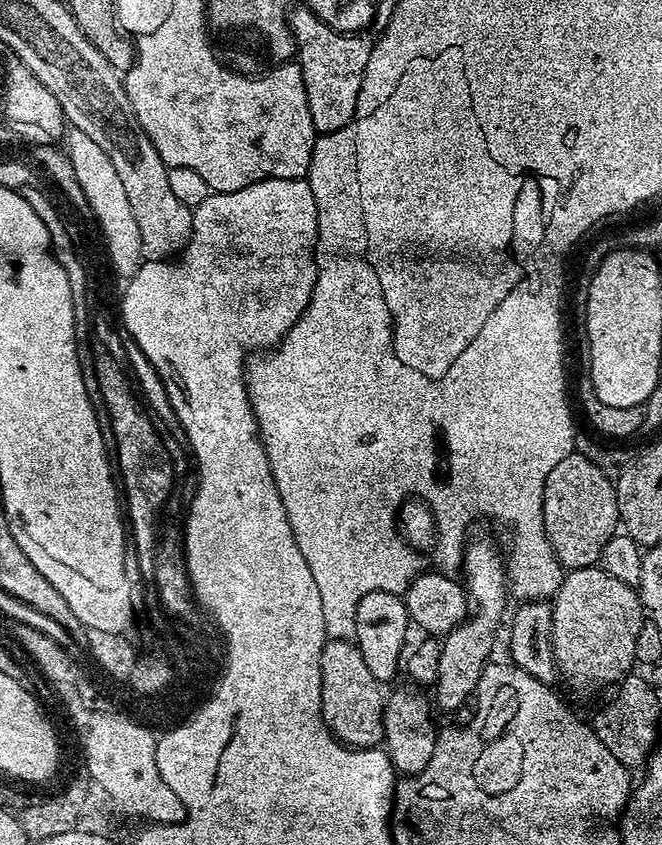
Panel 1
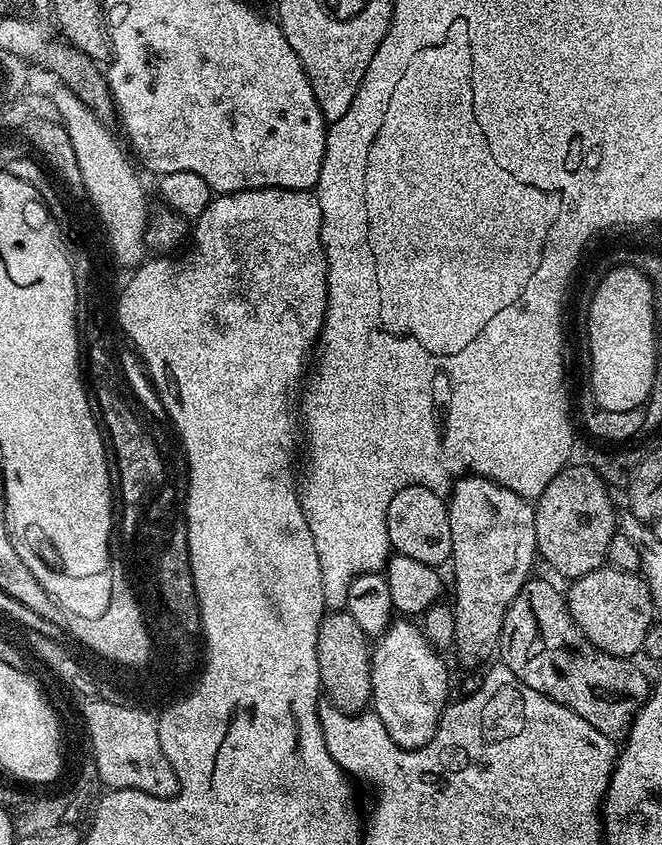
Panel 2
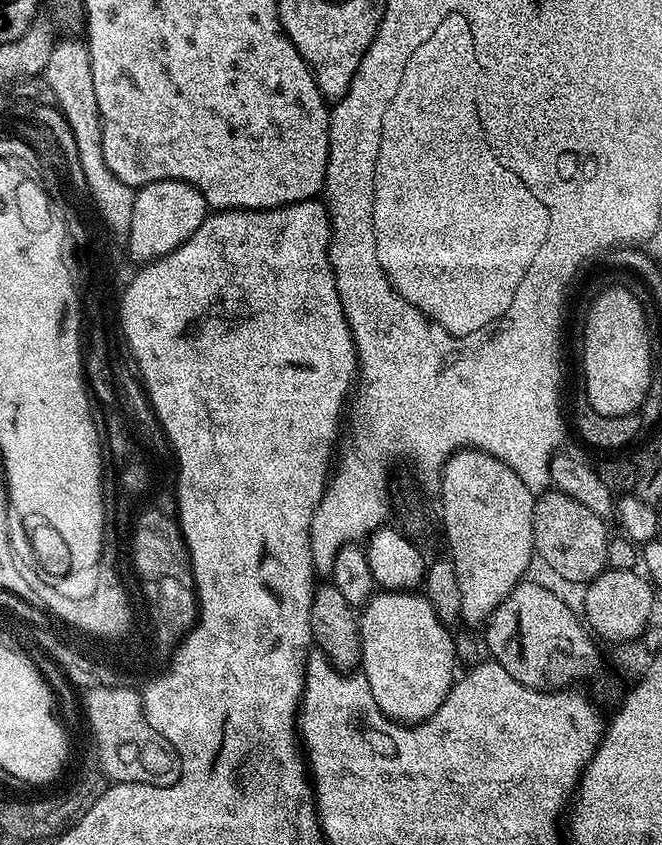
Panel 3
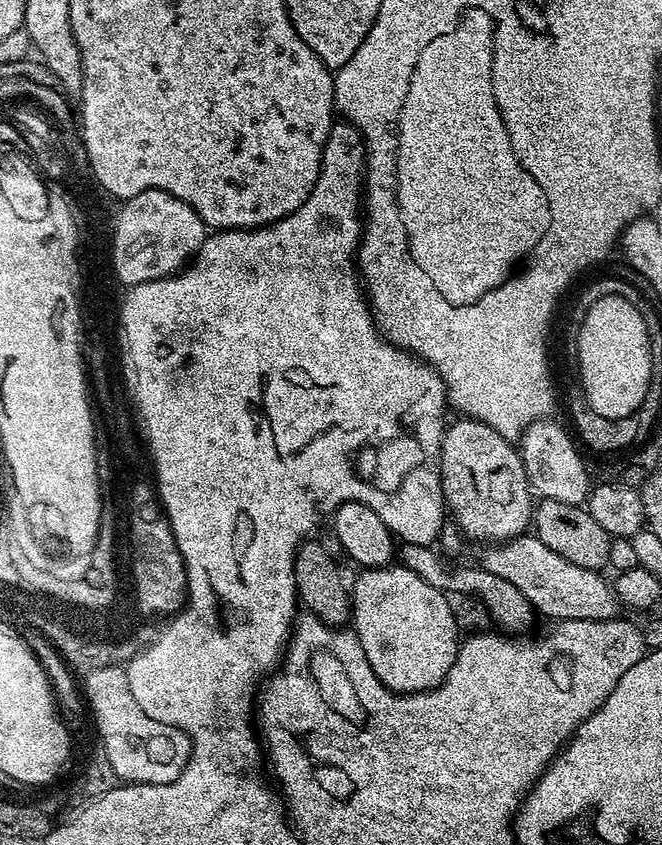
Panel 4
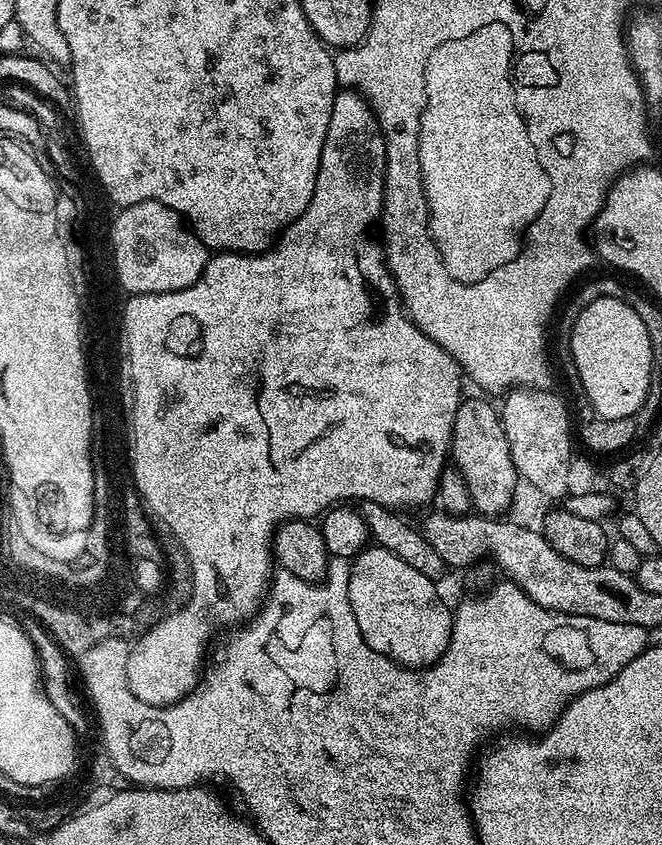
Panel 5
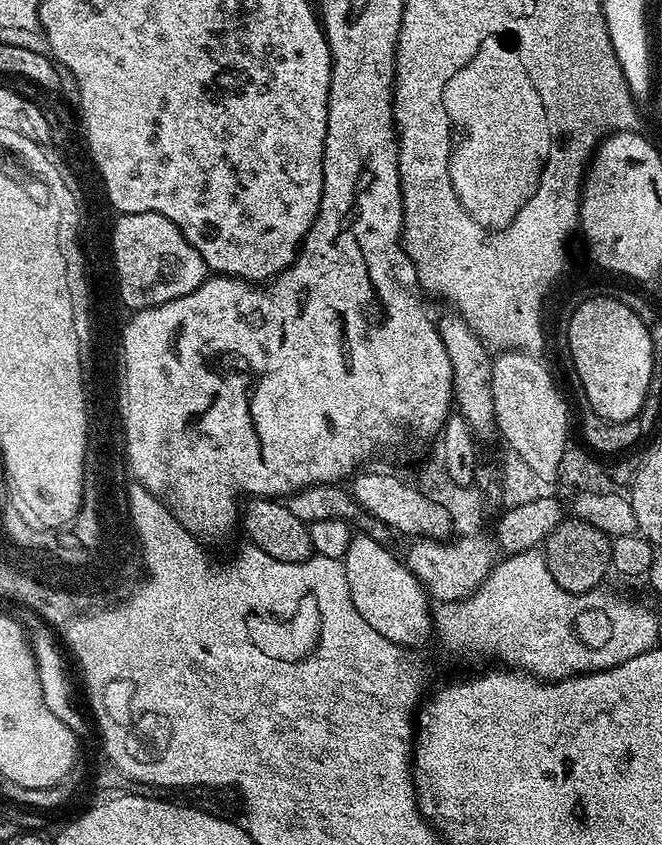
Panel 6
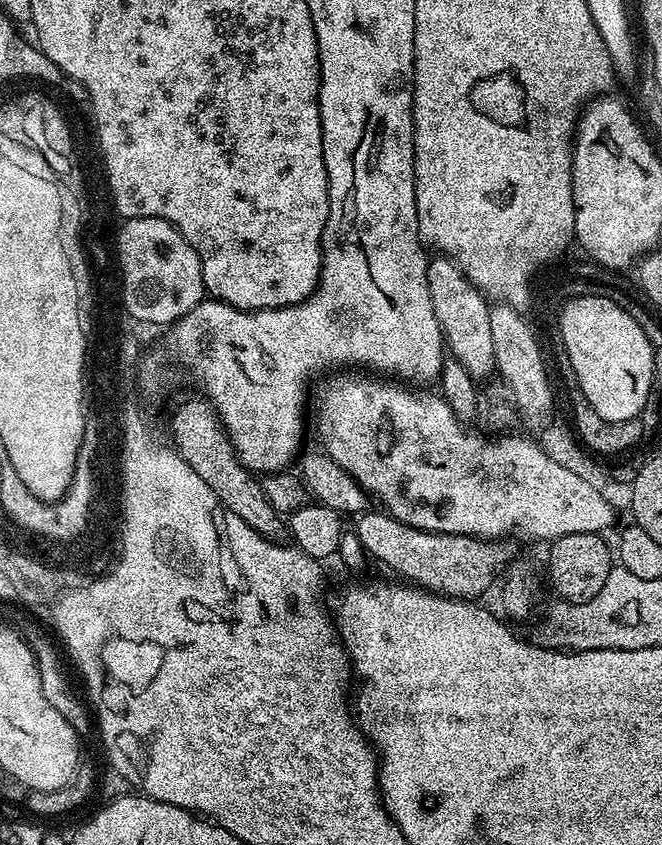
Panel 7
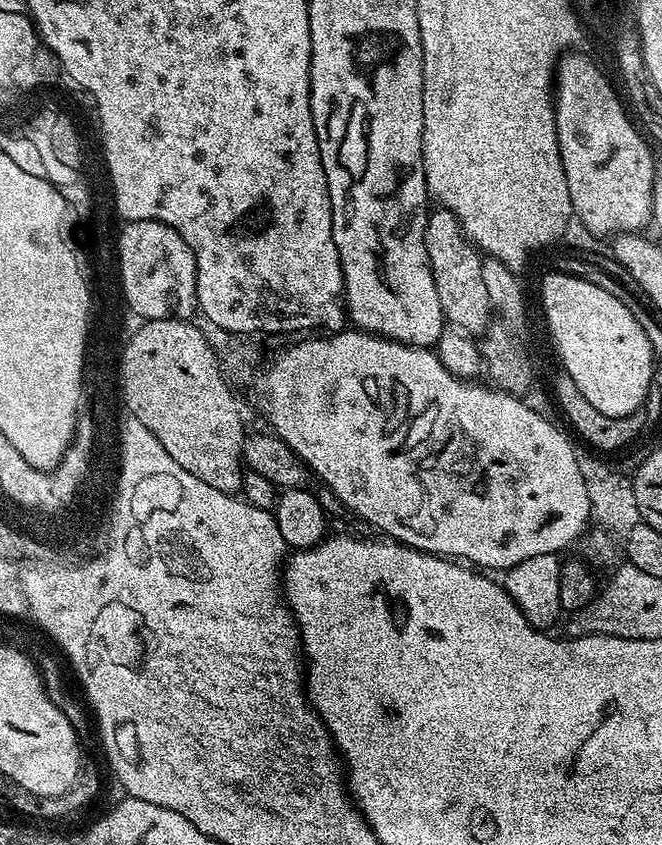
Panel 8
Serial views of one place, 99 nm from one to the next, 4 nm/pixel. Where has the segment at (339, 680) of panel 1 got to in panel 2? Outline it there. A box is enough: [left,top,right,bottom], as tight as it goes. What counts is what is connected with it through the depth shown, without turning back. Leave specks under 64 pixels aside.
[318,610,372,714]

